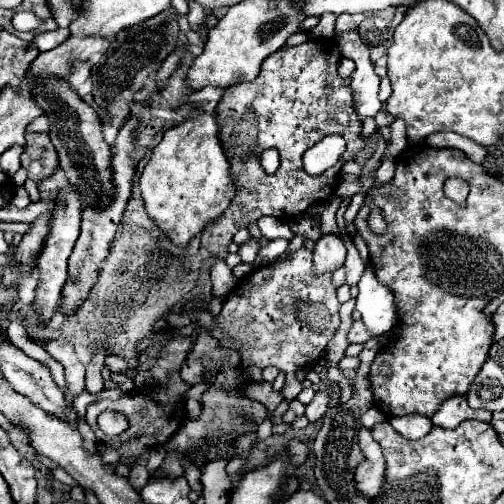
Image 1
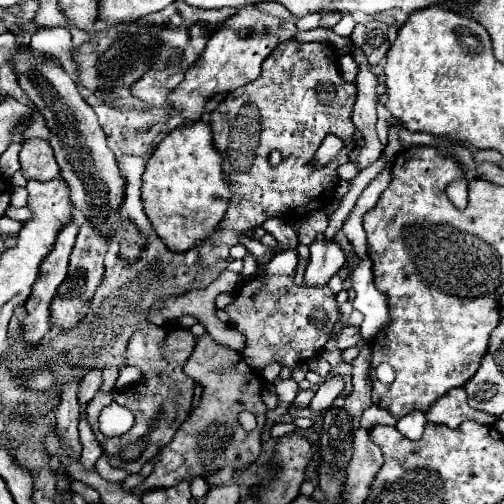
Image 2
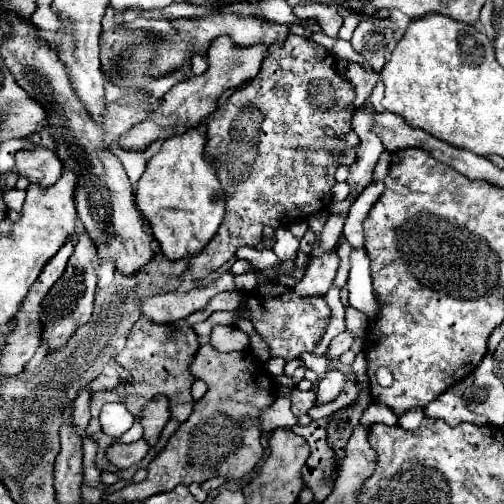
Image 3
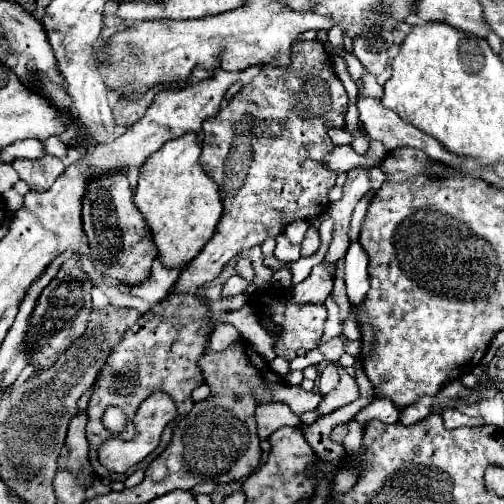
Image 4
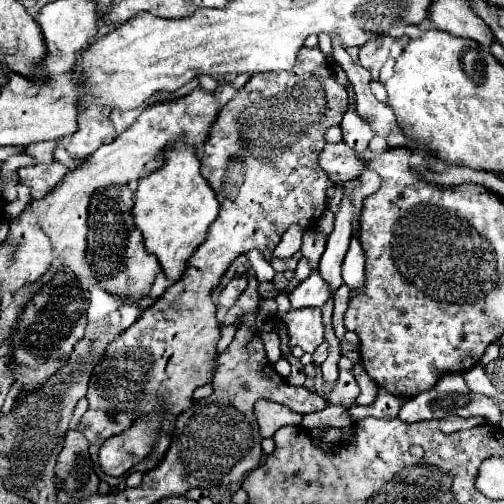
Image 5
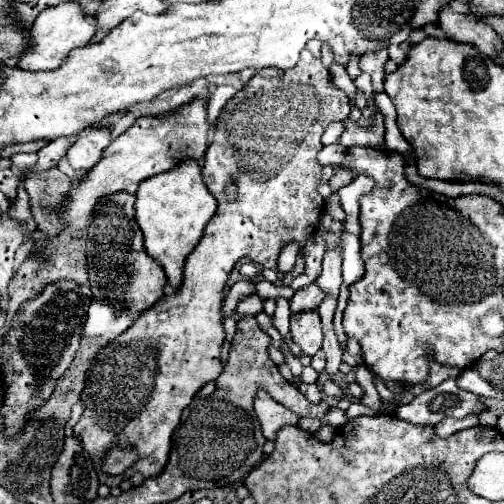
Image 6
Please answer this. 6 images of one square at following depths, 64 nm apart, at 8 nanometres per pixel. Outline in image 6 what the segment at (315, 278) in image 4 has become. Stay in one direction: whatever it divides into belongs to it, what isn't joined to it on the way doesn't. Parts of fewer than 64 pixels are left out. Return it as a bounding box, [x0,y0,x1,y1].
[290,282,324,312]

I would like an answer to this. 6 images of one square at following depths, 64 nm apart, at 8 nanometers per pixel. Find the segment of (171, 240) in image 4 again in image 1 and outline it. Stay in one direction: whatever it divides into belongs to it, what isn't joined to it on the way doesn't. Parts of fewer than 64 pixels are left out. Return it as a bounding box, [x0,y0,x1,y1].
[140,114,234,246]

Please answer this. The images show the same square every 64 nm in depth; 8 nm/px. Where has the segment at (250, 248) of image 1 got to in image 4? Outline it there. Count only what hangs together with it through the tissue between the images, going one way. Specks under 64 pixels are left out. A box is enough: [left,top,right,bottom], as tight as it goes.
[222,276,250,296]

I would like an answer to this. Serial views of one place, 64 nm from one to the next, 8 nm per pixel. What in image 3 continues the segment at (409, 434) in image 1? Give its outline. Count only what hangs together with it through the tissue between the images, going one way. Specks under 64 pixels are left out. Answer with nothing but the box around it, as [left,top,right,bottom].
[398,408,424,430]

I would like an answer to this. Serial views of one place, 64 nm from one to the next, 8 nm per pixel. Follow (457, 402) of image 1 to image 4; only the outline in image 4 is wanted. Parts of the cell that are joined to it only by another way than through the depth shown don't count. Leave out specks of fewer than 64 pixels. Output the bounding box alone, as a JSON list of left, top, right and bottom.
[442,408,484,430]

